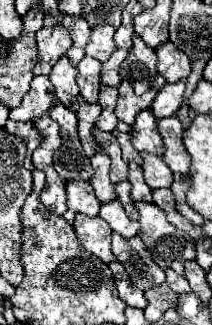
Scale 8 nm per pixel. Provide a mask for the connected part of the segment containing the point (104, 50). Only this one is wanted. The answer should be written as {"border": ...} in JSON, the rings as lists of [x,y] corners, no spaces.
{"border":[[[97,26],[91,30],[91,38],[89,38],[89,44],[85,48],[85,52],[101,62],[107,62],[111,52],[115,52],[115,44],[113,44],[113,34],[115,34],[115,28],[111,26]]]}

